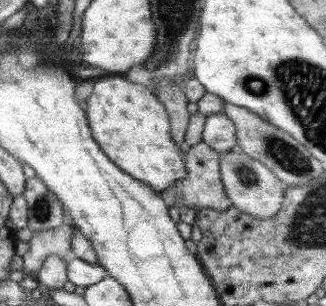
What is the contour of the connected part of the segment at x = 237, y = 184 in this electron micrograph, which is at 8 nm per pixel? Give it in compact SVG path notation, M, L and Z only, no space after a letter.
M238 149L220 153L219 158L220 179L226 196L235 208L263 220L279 212L284 201L284 185L268 166Z

